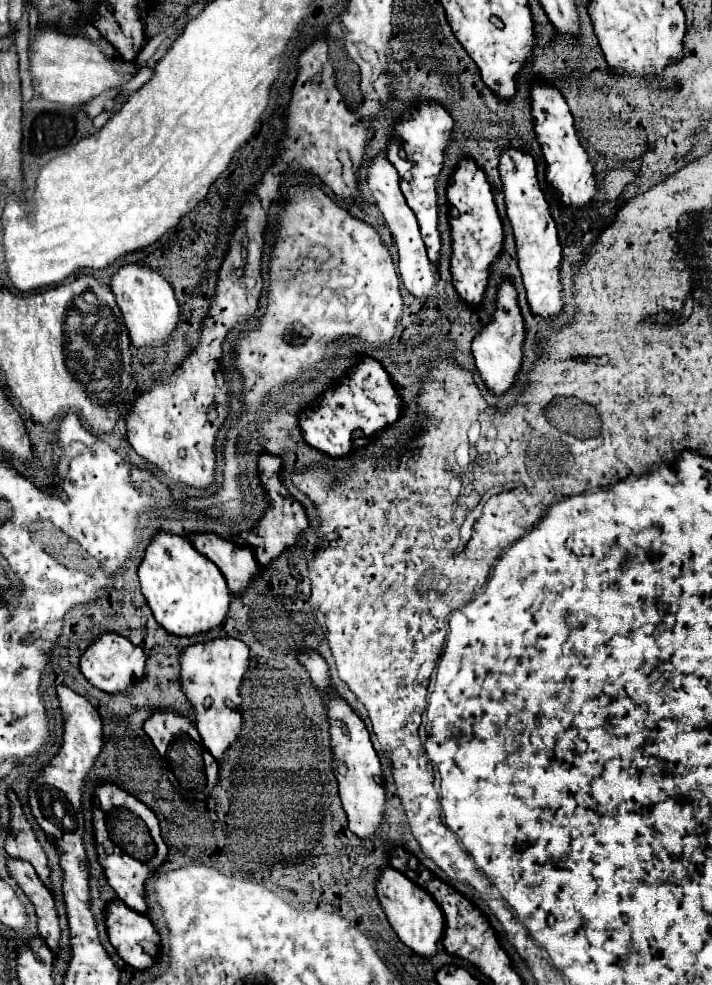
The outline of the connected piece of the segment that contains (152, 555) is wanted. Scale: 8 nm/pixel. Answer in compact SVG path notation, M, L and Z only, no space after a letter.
M155 533L153 541L145 549L145 557L137 569L141 593L147 599L153 617L169 633L191 637L213 629L225 621L229 611L231 593L221 571L193 549L189 539L175 533Z

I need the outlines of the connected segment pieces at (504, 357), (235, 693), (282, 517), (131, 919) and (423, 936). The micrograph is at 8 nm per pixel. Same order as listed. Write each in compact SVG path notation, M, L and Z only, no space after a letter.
M503 277L501 285L497 287L495 313L473 339L473 357L475 357L477 369L483 377L483 381L487 383L487 387L495 395L505 393L515 381L515 375L517 375L517 371L521 367L521 359L523 359L523 351L521 351L523 337L525 337L525 325L523 325L523 317L521 317L521 311L517 305L517 291L515 291L513 283L507 277Z
M233 637L197 643L181 651L181 687L189 697L195 711L195 725L209 753L221 761L227 747L241 731L241 697L239 687L245 671L249 669L249 649L243 641Z
M261 453L257 459L257 471L259 471L259 483L265 491L265 499L269 501L269 507L265 509L263 517L259 519L259 523L245 533L239 533L247 545L255 551L255 559L261 565L269 565L275 557L279 557L289 545L293 545L299 537L299 533L303 533L307 529L307 515L305 509L301 507L299 501L295 501L287 489L283 487L283 483L279 481L279 469L281 469L281 459L273 457L269 453Z
M115 899L105 907L105 923L109 943L127 965L135 969L153 965L159 933L145 915L129 909L121 899Z
M389 865L385 869L381 869L375 891L379 897L381 909L387 915L387 921L393 927L393 931L397 933L397 937L409 949L413 949L417 955L433 957L437 953L437 947L441 945L441 937L443 937L443 913L437 907L437 903L429 897L429 893Z

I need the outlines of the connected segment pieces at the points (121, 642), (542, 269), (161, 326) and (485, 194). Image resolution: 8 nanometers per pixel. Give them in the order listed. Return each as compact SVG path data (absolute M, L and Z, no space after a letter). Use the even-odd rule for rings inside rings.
M103 633L97 641L89 643L89 649L83 651L79 659L79 669L85 675L85 679L97 689L107 693L117 693L129 689L133 683L137 683L143 677L145 653L139 647L135 647L127 637L121 637L117 633Z
M513 147L501 149L499 157L499 175L503 183L503 195L507 205L507 217L515 237L515 249L519 259L519 271L523 277L523 285L527 289L527 299L535 315L545 319L555 319L557 311L561 311L561 283L559 283L559 261L561 261L561 243L557 237L555 221L549 211L549 203L541 191L537 179L535 159Z
M129 263L117 269L117 273L111 277L109 287L115 295L131 343L135 347L161 345L165 339L169 339L179 323L179 303L175 299L173 287L167 283L165 277L143 263Z
M463 157L457 169L447 179L447 201L449 201L449 227L451 227L451 277L457 293L471 305L479 307L491 263L501 255L503 247L503 227L493 201L491 185L485 173L477 167L471 157ZM485 213L491 213L485 219Z

